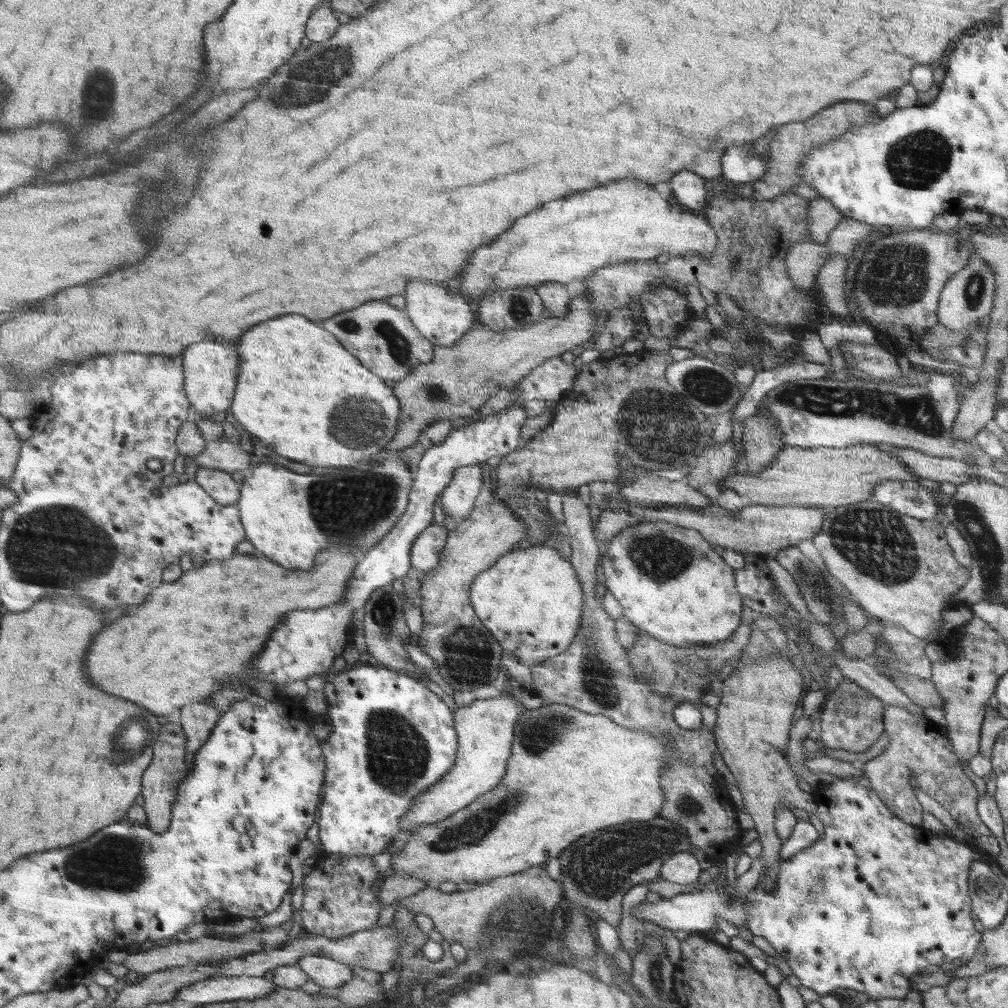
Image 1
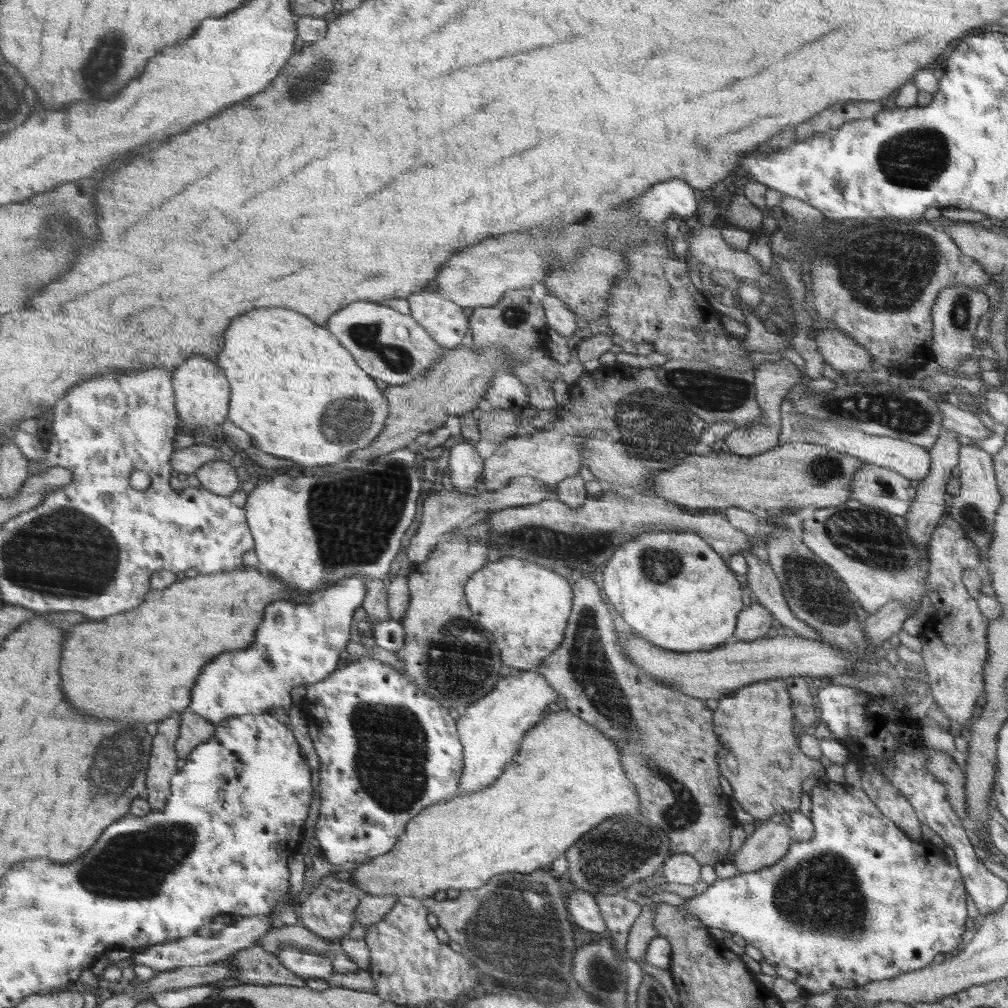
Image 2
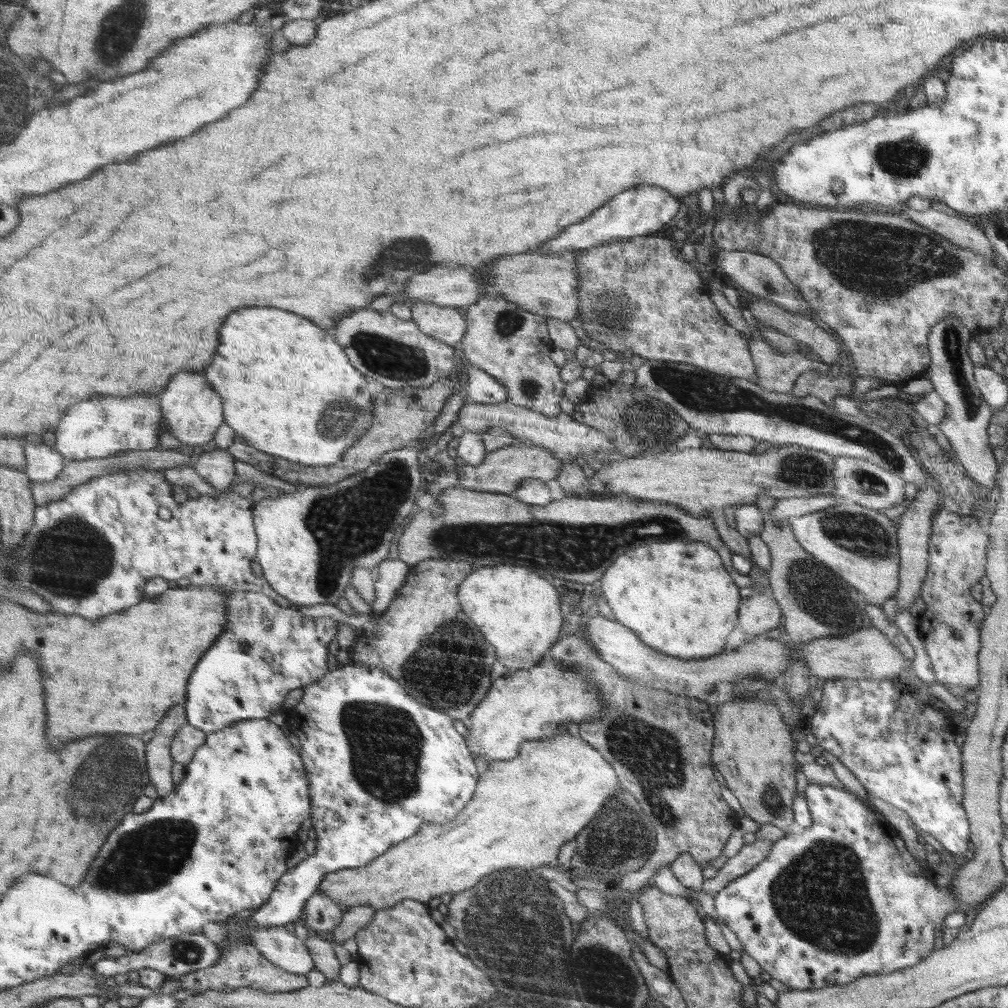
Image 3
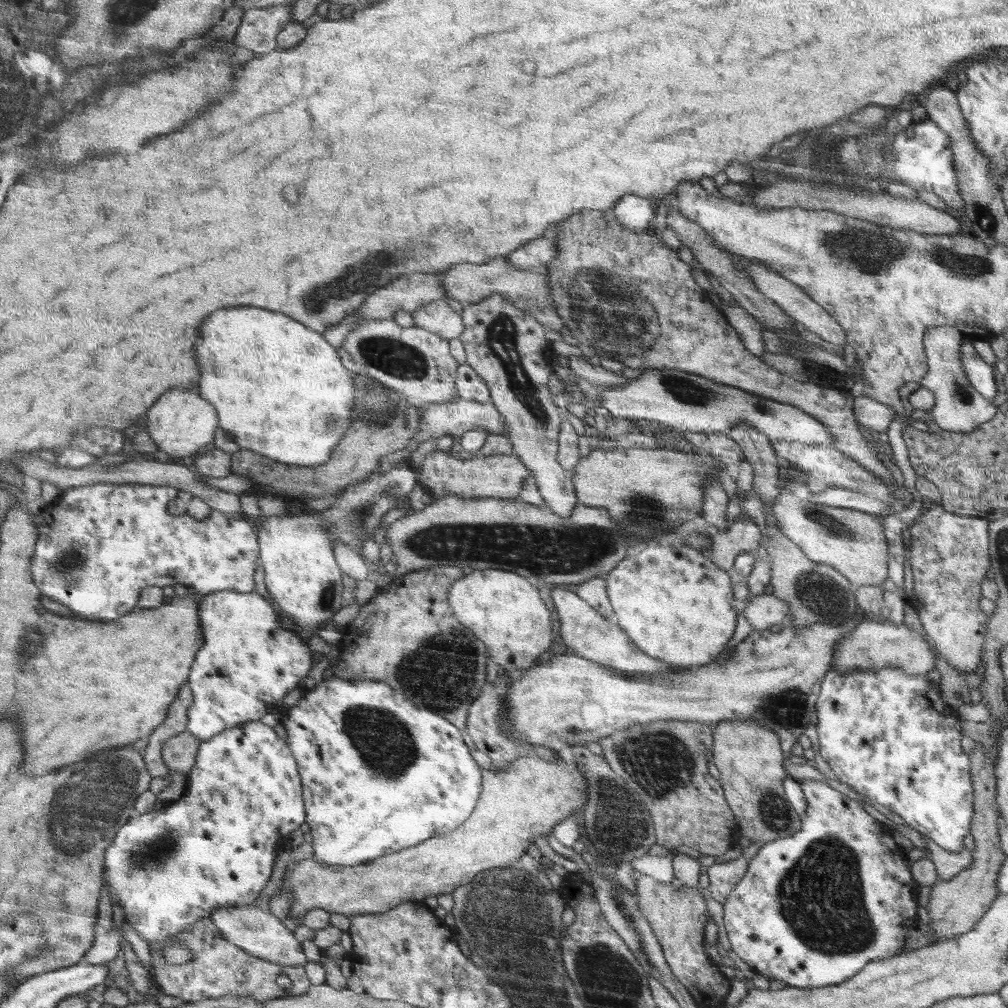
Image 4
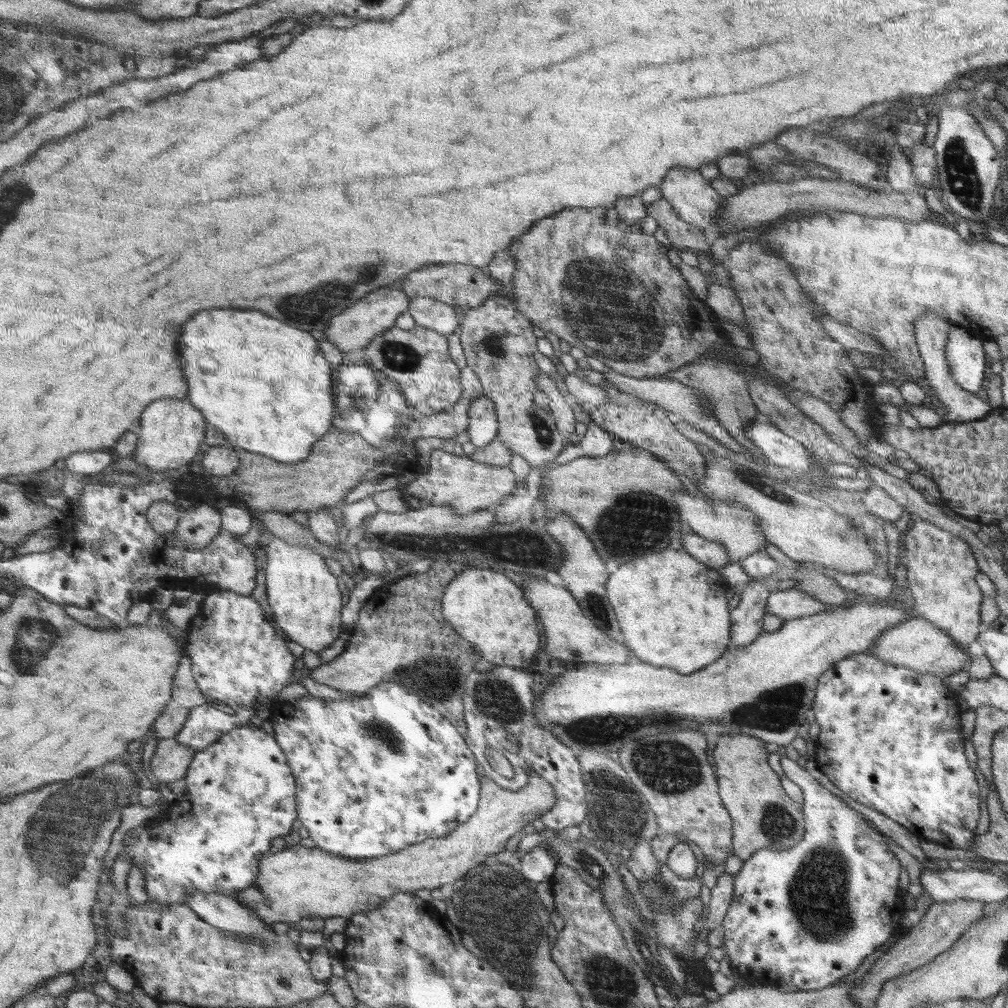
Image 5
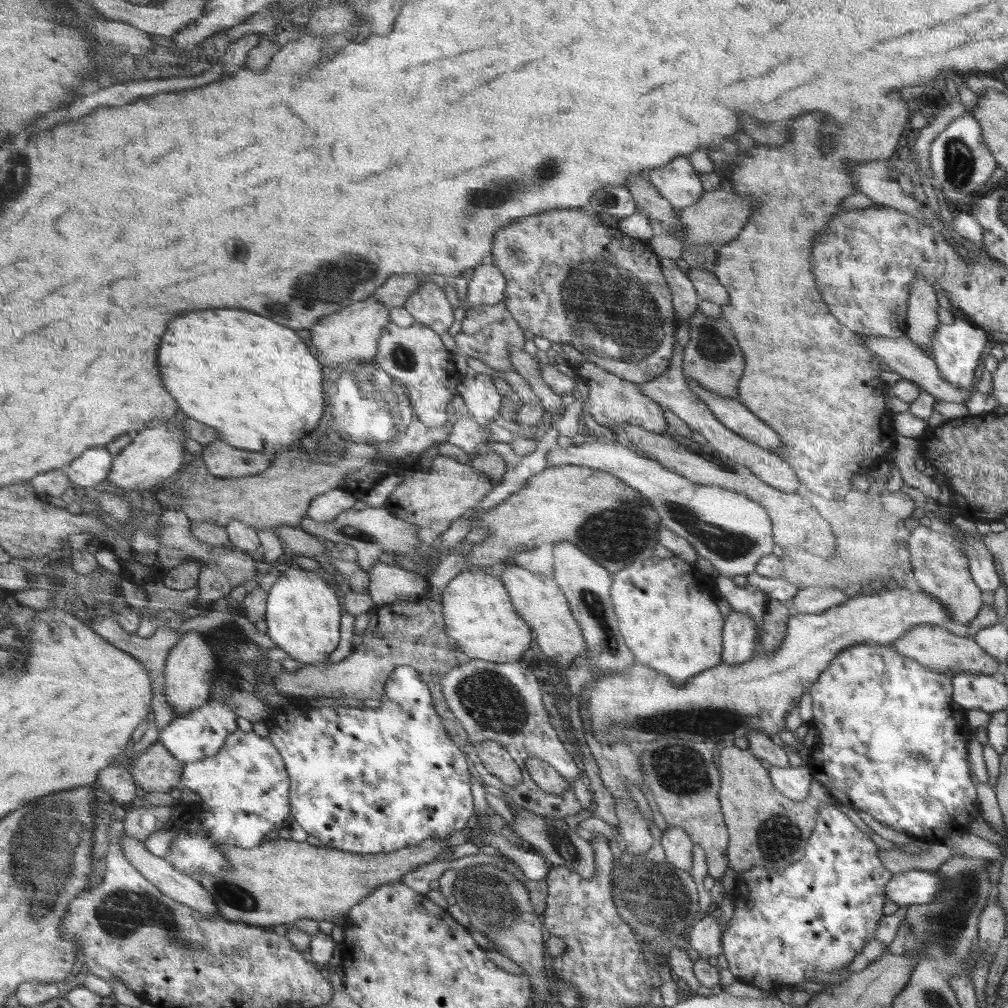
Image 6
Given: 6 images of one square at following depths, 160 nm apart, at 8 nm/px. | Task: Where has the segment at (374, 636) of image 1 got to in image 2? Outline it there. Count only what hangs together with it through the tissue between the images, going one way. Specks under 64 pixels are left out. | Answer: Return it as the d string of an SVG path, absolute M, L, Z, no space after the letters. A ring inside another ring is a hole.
M368 577L365 581L366 594L364 595L364 604L362 608L366 610L368 614L365 620L371 624L371 628L374 623L378 621L387 621L389 617L388 610L388 591L387 581L382 579Z

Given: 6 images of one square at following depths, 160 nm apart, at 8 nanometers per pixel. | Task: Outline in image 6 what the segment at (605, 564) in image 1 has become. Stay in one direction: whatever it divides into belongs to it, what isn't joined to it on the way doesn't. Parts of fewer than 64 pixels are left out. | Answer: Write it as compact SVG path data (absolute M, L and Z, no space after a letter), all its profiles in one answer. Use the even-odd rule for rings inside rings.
M675 555L665 559L652 556L648 560L638 560L616 572L609 593L613 599L621 635L625 644L634 648L633 656L638 656L638 662L666 674L674 686L682 686L695 675L720 664L724 620L718 606L714 604L716 584L716 578Z

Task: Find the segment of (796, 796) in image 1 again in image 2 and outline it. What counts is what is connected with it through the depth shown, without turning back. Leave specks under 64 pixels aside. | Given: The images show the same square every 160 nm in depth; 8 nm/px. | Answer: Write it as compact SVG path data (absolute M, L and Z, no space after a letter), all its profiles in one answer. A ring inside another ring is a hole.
M784 682L748 685L720 698L714 710L714 728L721 741L718 764L732 785L732 798L755 819L765 822L780 819L785 812L798 811L800 784L810 774L824 776L826 768L815 758L804 756L792 734L794 716L790 712L792 697Z

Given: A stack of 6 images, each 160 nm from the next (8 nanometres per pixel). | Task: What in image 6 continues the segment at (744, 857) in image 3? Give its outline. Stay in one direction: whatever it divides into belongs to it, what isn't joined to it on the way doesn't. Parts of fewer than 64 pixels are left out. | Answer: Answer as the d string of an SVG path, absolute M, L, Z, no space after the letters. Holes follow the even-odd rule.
M719 910L705 914L688 933L691 948L699 952L699 958L714 960L723 952L721 947L722 925L719 920Z

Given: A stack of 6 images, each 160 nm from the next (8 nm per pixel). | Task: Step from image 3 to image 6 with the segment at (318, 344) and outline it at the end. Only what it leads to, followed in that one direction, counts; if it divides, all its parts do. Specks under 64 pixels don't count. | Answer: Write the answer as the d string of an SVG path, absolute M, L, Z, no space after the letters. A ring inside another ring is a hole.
M218 308L218 310L198 310L198 312L190 312L186 316L180 316L178 320L174 320L174 328L170 328L170 332L166 334L166 340L162 342L162 352L158 362L162 364L162 378L166 380L166 388L174 394L174 398L181 405L181 412L184 415L196 418L204 424L210 424L220 431L221 441L235 447L265 452L284 452L290 450L288 446L292 442L296 442L298 438L308 436L308 432L318 424L318 420L322 418L324 412L324 392L322 392L322 368L316 360L316 356L310 352L310 348L296 336L294 330L280 326L264 316L258 316L254 312L248 310L240 310L240 308Z

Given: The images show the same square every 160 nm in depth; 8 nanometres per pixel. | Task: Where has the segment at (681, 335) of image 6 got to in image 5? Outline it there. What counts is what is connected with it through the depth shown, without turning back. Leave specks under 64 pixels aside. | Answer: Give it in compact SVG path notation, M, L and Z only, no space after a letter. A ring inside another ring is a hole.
M577 367L572 372L580 378L580 380L589 382L590 384L601 386L601 384L606 381L612 383L618 390L628 393L629 395L634 395L639 400L655 403L656 406L662 408L668 415L675 415L678 420L693 425L694 428L713 436L718 443L722 443L722 445L730 448L736 454L739 454L752 462L756 461L754 456L752 456L744 447L740 446L738 442L734 442L734 440L730 438L730 434L720 426L720 423L715 419L714 415L705 415L703 413L701 402L690 387L684 386L680 381L670 378L669 375L652 378L632 378L613 371L612 369L609 369L607 373L600 373L594 369L587 370L581 369L580 367Z

